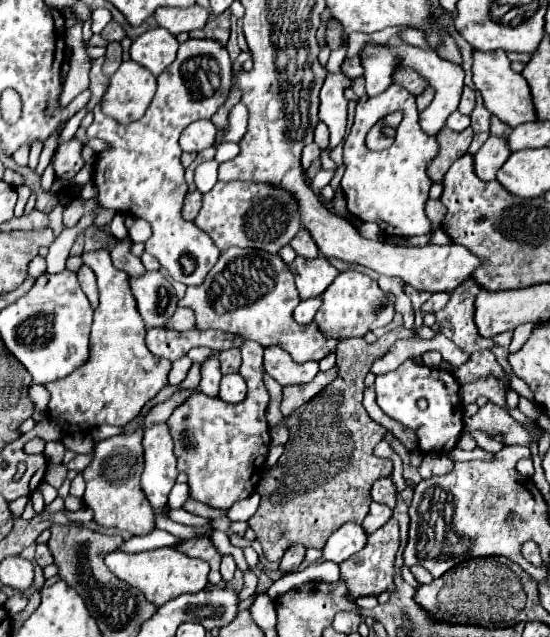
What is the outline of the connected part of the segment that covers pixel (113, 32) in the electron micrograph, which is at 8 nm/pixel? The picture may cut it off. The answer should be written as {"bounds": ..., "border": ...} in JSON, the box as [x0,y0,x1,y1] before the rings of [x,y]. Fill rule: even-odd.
{"bounds":[100,21,126,41],"border":[[[110,21],[104,29],[102,29],[102,33],[100,33],[104,39],[108,39],[108,41],[122,41],[124,37],[126,37],[126,33],[124,33],[124,29],[116,23],[116,21]]]}

